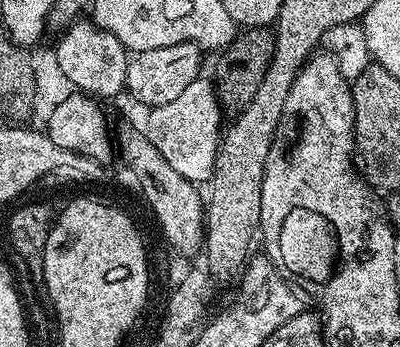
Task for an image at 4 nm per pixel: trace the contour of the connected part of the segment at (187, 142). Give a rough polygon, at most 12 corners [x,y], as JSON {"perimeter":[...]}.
{"perimeter":[[198,77],[152,108],[143,134],[175,173],[208,184],[223,134],[214,84]]}

